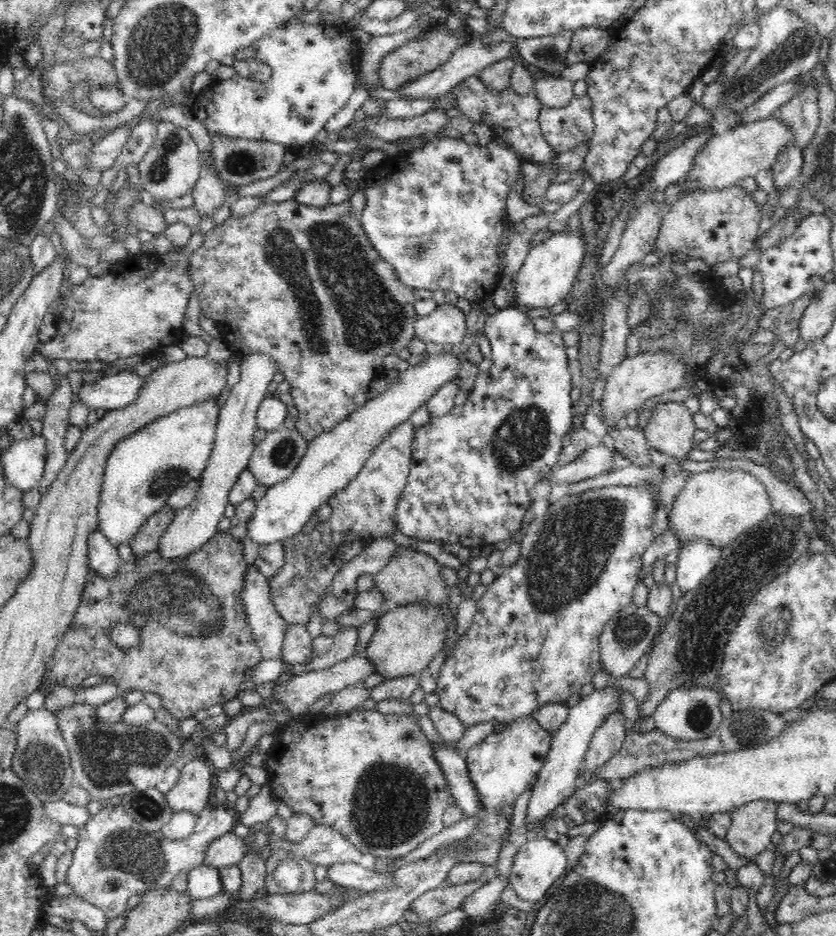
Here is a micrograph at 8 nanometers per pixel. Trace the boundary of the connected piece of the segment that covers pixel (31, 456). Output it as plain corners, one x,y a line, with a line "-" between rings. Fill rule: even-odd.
40,434
28,438
28,440
15,440
8,450
3,452
1,458
4,476
14,488
23,492
32,490
40,482
45,471
46,462
46,439

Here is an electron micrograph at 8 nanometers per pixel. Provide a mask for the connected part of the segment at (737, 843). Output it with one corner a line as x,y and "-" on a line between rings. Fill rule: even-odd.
755,801
733,811
733,822
726,842
738,856
754,861
754,856
773,848
772,834
777,830
778,802

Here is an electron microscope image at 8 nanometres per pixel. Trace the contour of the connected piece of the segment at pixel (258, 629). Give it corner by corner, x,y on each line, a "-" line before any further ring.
254,563
248,566
242,591
249,627
263,660
281,658
284,636
288,628
272,602
268,579

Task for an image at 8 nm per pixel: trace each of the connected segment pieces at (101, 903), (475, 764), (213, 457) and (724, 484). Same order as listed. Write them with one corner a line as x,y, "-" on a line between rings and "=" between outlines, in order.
108,804
86,826
79,828
77,847
72,864
66,872
65,884
77,897
97,906
106,918
116,918
126,912
130,896
144,894
158,888
169,888
183,873
190,873
202,865
204,853
210,843
223,834
233,831
240,815
227,808
207,808
200,812
194,832
184,840
173,841
160,831
147,831
122,809
=
526,715
505,724
504,731
486,736
483,742
463,753
468,775
472,777
470,781
485,811
515,804
526,790
536,785
552,740
552,732
544,729
532,715
=
259,353
242,358
240,371
239,382
233,386
226,404
220,410
214,448
200,476
199,491
188,506
175,512
174,518
158,544
157,550
161,558
168,562
190,556
192,552
200,550
214,538
219,531
218,522
222,520
224,508
229,503
229,492
238,475
249,465
255,447
253,438
257,427
258,410
265,398
269,396
269,384
277,373
277,366
269,356
=
714,469
686,476
686,482
676,496
667,517
669,529
680,539
679,548
700,540
710,541
712,545
722,549
728,547
736,538
749,532
748,530
756,524
760,524
772,512
766,487
753,474
741,469

